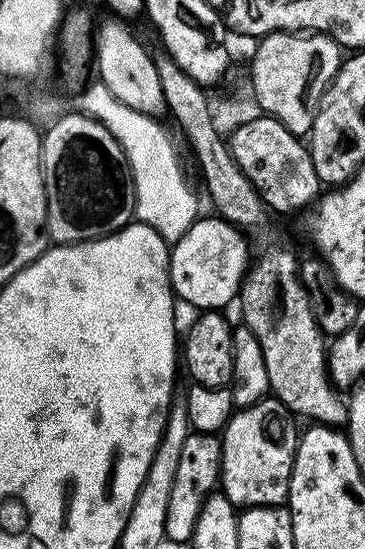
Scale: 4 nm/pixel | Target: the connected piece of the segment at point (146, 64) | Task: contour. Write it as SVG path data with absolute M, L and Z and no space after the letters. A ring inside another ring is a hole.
M109 20L96 25L93 32L93 56L95 69L114 101L130 110L141 114L161 113L166 109L164 92L161 88L160 76L157 75L154 57L135 40L134 36L124 27L124 23Z

